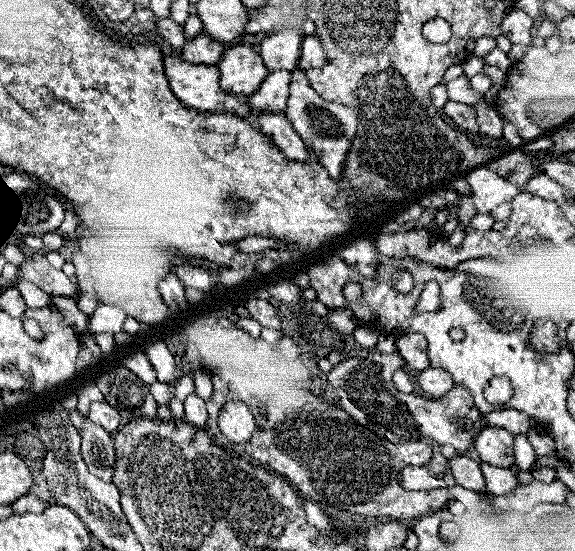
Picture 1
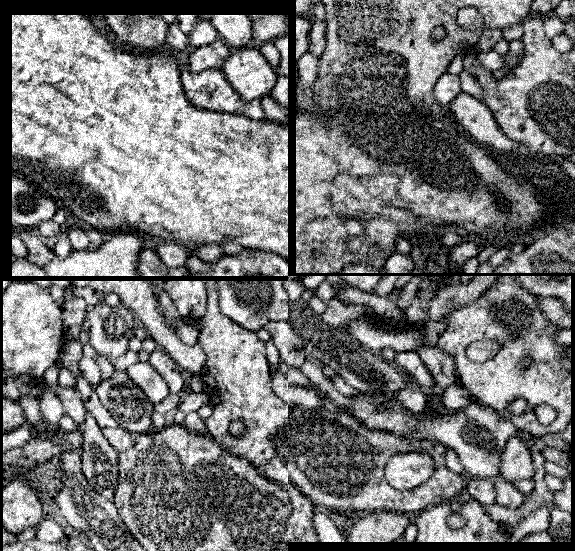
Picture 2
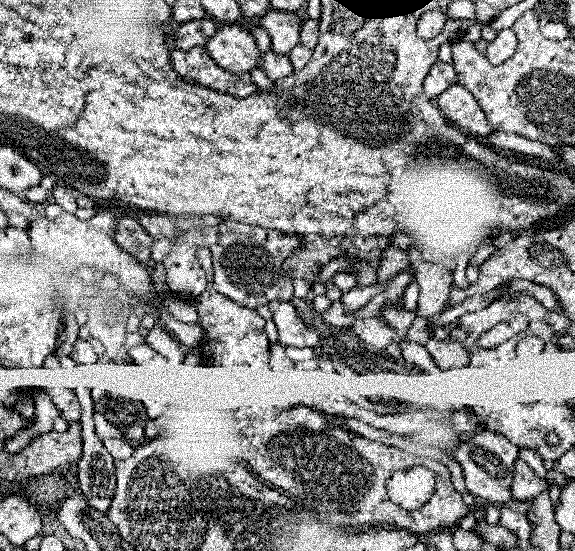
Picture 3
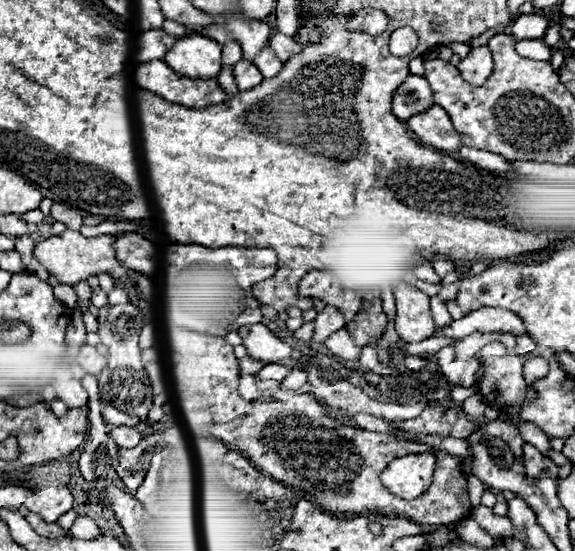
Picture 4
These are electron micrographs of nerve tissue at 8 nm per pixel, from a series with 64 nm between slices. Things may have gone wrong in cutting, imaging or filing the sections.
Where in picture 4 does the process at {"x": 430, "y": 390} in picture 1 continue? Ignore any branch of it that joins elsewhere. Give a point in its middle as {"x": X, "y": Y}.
{"x": 475, "y": 407}

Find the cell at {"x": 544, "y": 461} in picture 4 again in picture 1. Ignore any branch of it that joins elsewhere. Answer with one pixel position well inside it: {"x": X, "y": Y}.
{"x": 494, "y": 447}

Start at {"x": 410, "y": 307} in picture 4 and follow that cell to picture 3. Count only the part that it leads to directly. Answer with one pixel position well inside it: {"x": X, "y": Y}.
{"x": 436, "y": 283}

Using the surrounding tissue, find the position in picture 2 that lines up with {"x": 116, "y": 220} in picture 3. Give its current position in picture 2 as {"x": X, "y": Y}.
{"x": 128, "y": 251}

